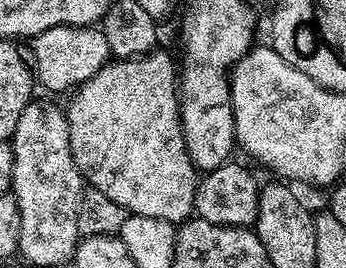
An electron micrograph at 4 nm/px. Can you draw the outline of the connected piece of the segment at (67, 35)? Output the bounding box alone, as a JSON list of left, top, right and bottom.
[29,27,112,94]

